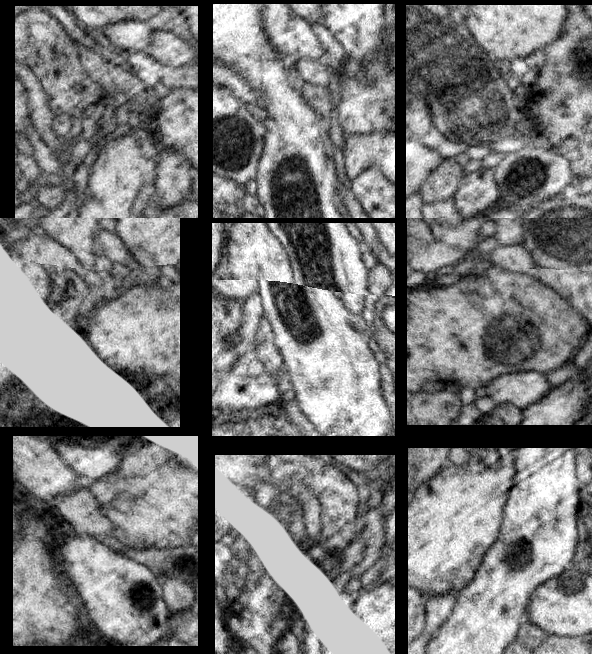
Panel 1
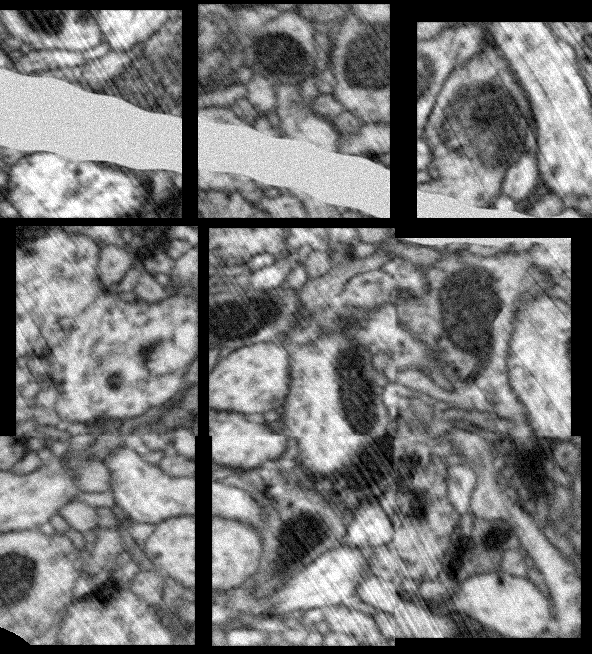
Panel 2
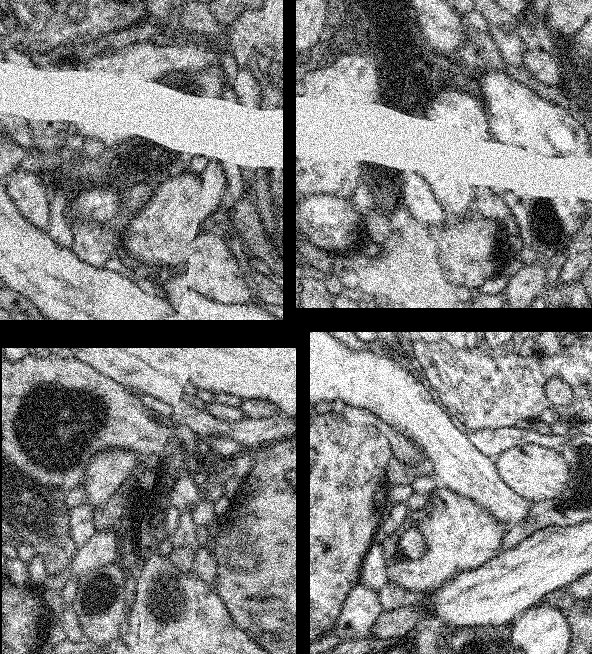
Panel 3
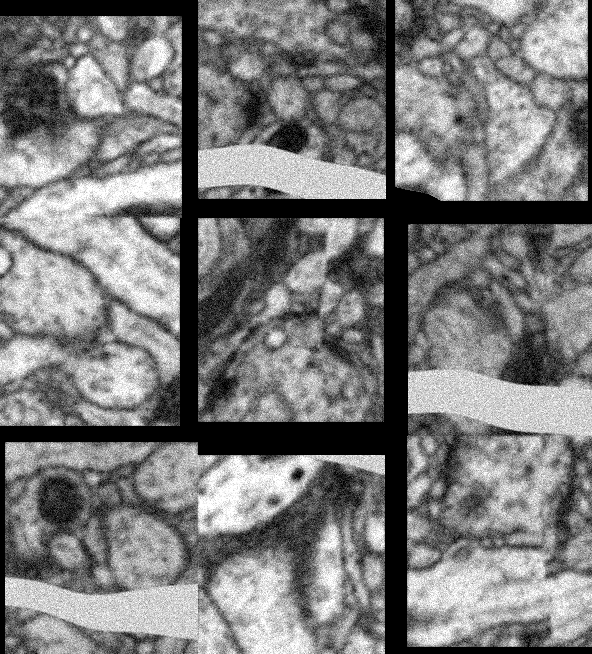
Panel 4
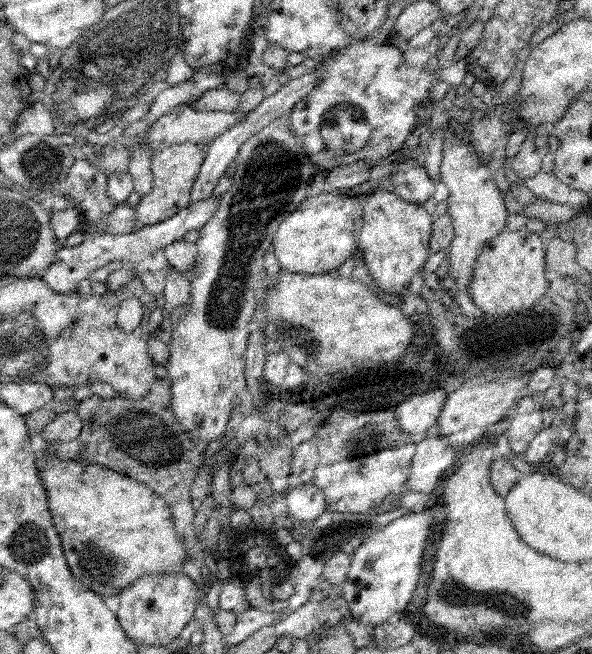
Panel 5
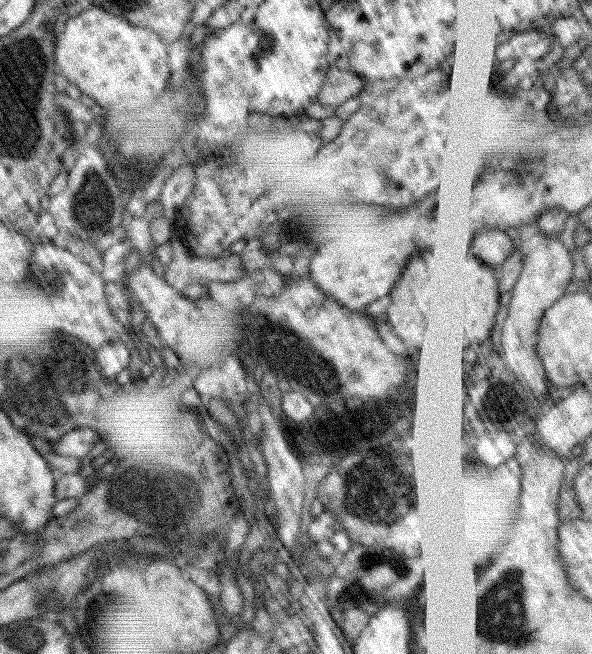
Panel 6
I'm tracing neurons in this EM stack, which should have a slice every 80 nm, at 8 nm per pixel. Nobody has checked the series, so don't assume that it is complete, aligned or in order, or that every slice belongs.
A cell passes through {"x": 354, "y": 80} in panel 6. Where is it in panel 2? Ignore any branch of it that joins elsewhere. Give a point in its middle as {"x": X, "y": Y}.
{"x": 115, "y": 261}

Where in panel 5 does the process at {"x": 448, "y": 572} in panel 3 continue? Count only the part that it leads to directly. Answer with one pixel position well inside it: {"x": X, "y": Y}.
{"x": 113, "y": 530}

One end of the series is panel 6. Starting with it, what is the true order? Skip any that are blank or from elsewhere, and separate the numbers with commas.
6, 2, 5, 1, 4, 3

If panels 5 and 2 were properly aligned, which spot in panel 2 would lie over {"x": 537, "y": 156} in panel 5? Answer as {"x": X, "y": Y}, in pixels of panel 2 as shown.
{"x": 68, "y": 521}

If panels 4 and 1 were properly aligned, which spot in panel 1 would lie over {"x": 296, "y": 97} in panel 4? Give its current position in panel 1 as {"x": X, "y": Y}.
{"x": 184, "y": 592}

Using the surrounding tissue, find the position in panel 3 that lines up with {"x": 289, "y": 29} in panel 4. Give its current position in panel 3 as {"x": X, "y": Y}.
{"x": 520, "y": 378}

